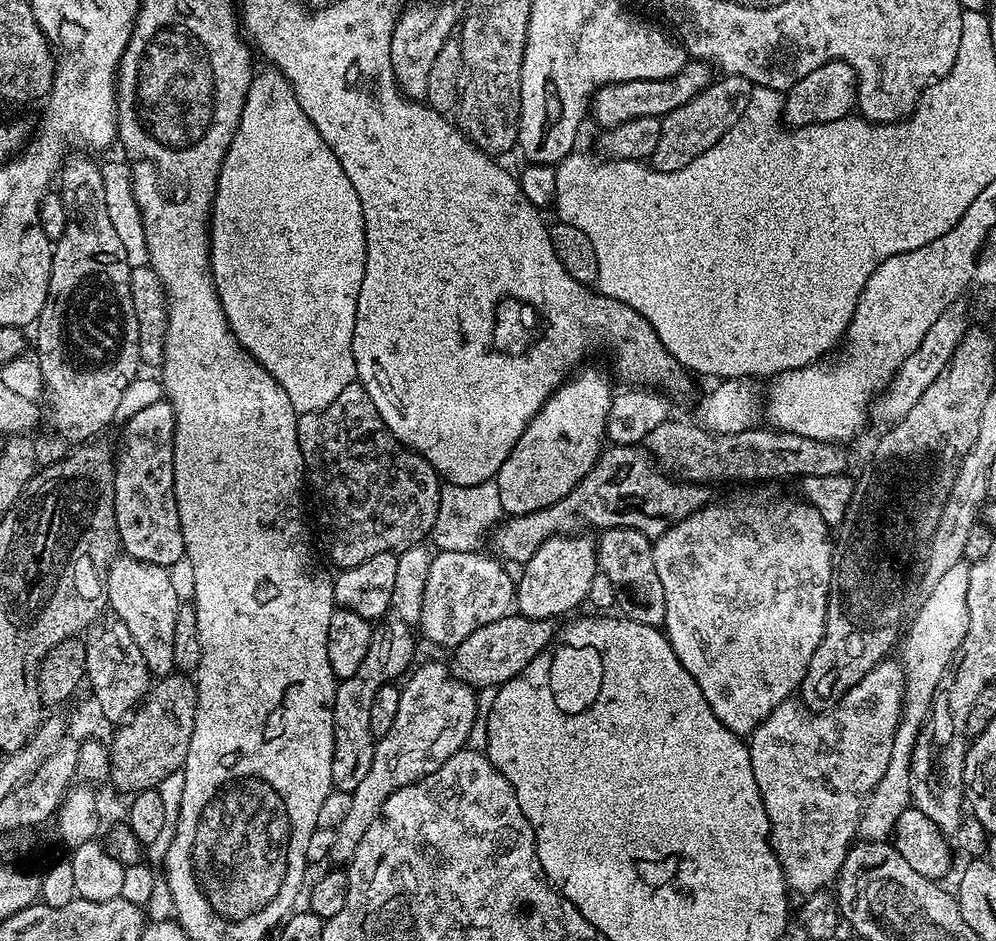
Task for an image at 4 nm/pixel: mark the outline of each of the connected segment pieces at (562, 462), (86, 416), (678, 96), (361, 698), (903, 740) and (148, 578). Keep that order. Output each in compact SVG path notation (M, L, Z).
M581 367L575 374L569 375L559 388L552 391L552 396L538 410L538 414L534 414L522 438L518 438L514 450L510 450L506 462L500 467L498 483L505 513L521 516L566 498L566 494L570 494L577 482L596 465L596 460L606 444L605 420L611 408L614 389L612 390L606 373L588 367Z
M72 150L65 155L64 162L58 173L58 190L63 198L64 206L69 212L66 230L55 241L52 251L50 286L47 287L46 302L40 311L39 318L34 326L36 331L36 352L34 358L40 363L42 378L44 379L44 391L46 393L46 420L56 428L77 428L84 438L91 437L91 432L100 432L116 415L120 412L120 403L124 400L124 395L128 392L128 383L139 374L142 369L140 359L140 335L138 334L138 314L134 311L134 302L130 297L131 264L126 258L126 250L122 240L118 236L117 230L110 219L110 214L106 205L106 186L105 179L102 178L102 170L97 161L92 161L87 151Z
M697 58L689 59L670 78L661 80L627 80L621 84L607 84L597 90L590 101L591 119L596 119L601 124L601 129L607 130L618 126L622 122L630 122L634 118L661 118L670 114L672 110L678 110L698 95L703 88L714 80L714 68L711 63Z
M388 618L373 628L376 629L368 640L368 649L365 650L364 657L359 657L358 670L336 685L332 787L338 792L351 793L358 790L358 785L370 771L370 762L374 762L377 737L370 730L370 706L374 702L374 694L378 694L382 686L399 681L413 667L412 659L416 656L416 640L408 633L411 632L409 625Z
M963 563L951 566L950 570L946 570L941 577L934 580L933 588L929 590L928 597L921 602L920 609L917 610L916 617L912 620L912 625L910 625L911 620L907 625L906 635L902 640L902 646L904 642L904 660L902 659L902 667L904 669L904 709L900 712L900 725L894 734L894 750L890 754L890 766L886 766L886 774L882 774L878 786L874 786L874 790L868 795L868 801L864 803L864 814L860 817L859 835L865 841L887 841L898 822L898 814L902 814L902 810L906 810L911 805L910 762L912 761L912 747L918 738L924 720L928 716L928 707L932 701L934 690L938 686L938 678L942 678L942 674L948 668L948 663L952 660L952 655L956 653L958 646L964 640L965 634L968 633L967 585L968 568Z
M123 554L117 555L106 569L106 600L112 603L118 620L129 628L134 642L142 652L146 666L156 678L173 675L176 666L174 618L178 618L182 597L176 593L172 574L162 566Z

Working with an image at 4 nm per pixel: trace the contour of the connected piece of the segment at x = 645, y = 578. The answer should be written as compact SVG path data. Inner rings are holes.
M606 528L596 540L596 567L599 575L608 579L612 592L616 595L616 604L627 619L645 624L651 628L660 628L666 618L666 596L662 594L662 582L658 579L658 570L654 570L652 557L653 541L646 534L633 528Z

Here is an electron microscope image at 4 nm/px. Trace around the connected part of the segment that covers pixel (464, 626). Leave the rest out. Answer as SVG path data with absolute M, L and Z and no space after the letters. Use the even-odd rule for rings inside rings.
M439 551L432 557L418 626L432 643L447 650L455 649L475 630L507 615L513 607L515 579L504 570L505 565L499 559L482 553Z

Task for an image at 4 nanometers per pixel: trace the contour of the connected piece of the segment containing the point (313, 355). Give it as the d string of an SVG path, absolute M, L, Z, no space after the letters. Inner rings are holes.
M265 67L265 72L257 71L252 78L252 85L246 96L242 118L238 122L238 130L226 150L226 158L222 162L220 177L216 183L216 196L212 199L212 214L210 217L210 247L212 249L212 275L216 278L218 298L224 307L224 313L228 319L228 325L232 333L238 338L238 342L247 350L258 363L266 369L286 390L286 398L294 406L299 414L302 412L317 412L346 386L350 386L356 380L356 363L354 362L354 318L358 310L358 290L362 290L362 278L366 270L366 230L364 229L364 215L362 214L362 202L350 186L350 178L346 178L346 170L342 170L342 162L330 150L330 146L322 138L322 134L314 126L302 110L292 84L278 68Z

